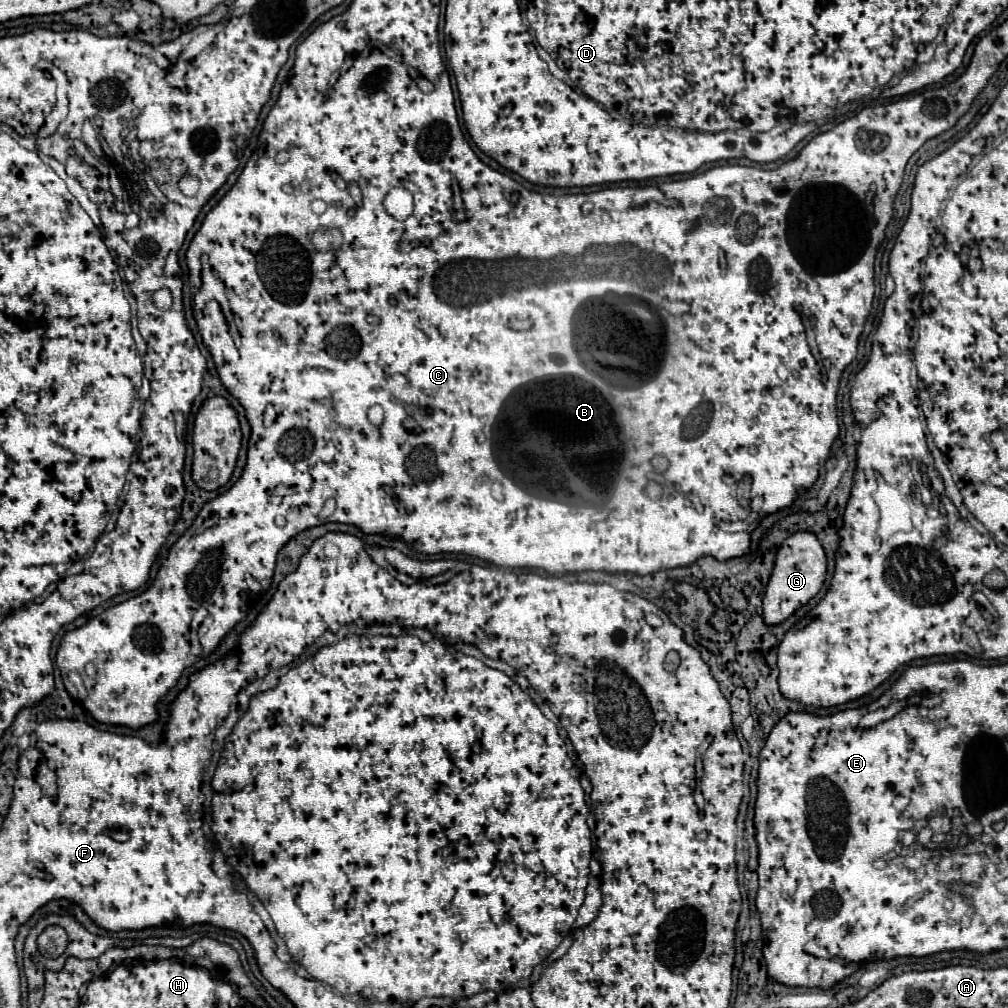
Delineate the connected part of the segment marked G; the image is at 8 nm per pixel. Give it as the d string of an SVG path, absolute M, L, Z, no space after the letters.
M800 531L800 533L790 535L782 543L782 547L778 549L774 571L768 581L766 595L762 599L764 623L778 625L778 623L786 621L796 609L806 605L822 589L824 579L826 579L826 555L824 555L822 543L816 539L816 535L808 533L808 531Z

